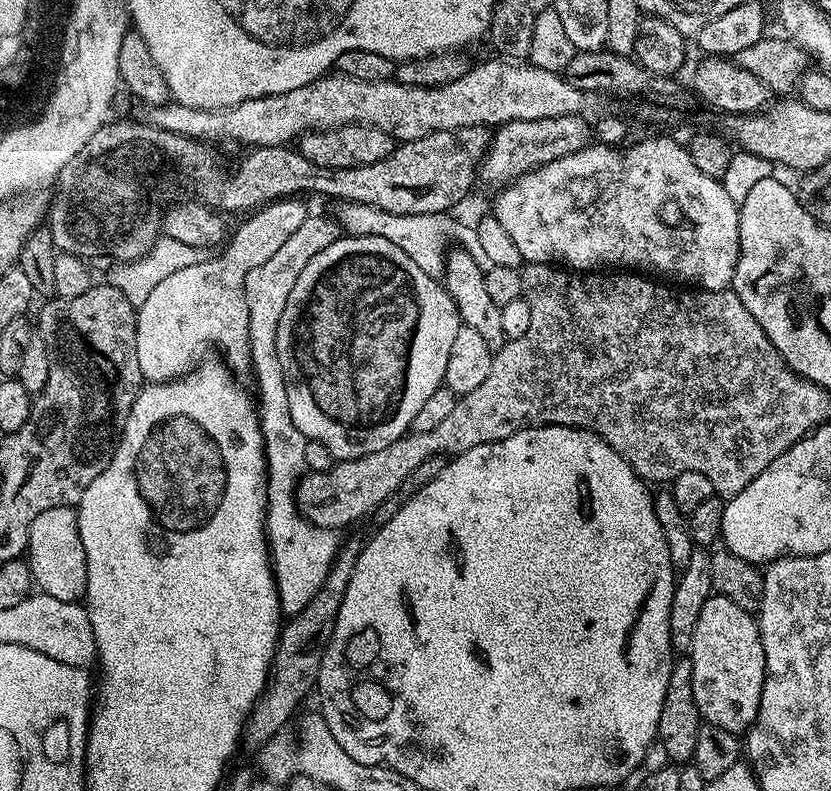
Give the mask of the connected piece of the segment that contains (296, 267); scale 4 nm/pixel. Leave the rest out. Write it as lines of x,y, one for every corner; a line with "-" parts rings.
309,214
302,226
262,266
250,270
245,280
246,306
250,310
250,376
256,379
254,403
268,459
268,507
264,509
264,530
272,558
272,573
276,575
280,611
288,618
298,615
306,602
318,594
342,543
333,529
314,526
296,506
296,486
306,472
306,440
290,418
286,374
282,374
282,358
278,358
278,322
282,322
282,313
286,311
286,302
290,302
290,290
294,290
298,274
306,270
314,254
322,254
326,246
342,235
339,223
328,216

